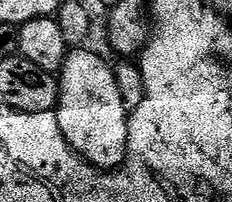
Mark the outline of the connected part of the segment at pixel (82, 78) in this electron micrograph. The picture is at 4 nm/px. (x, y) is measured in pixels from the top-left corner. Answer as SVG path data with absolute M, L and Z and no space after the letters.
M76 47L64 58L58 74L60 100L55 114L66 143L87 164L101 171L119 169L128 156L129 109L122 103L115 68L88 47Z

